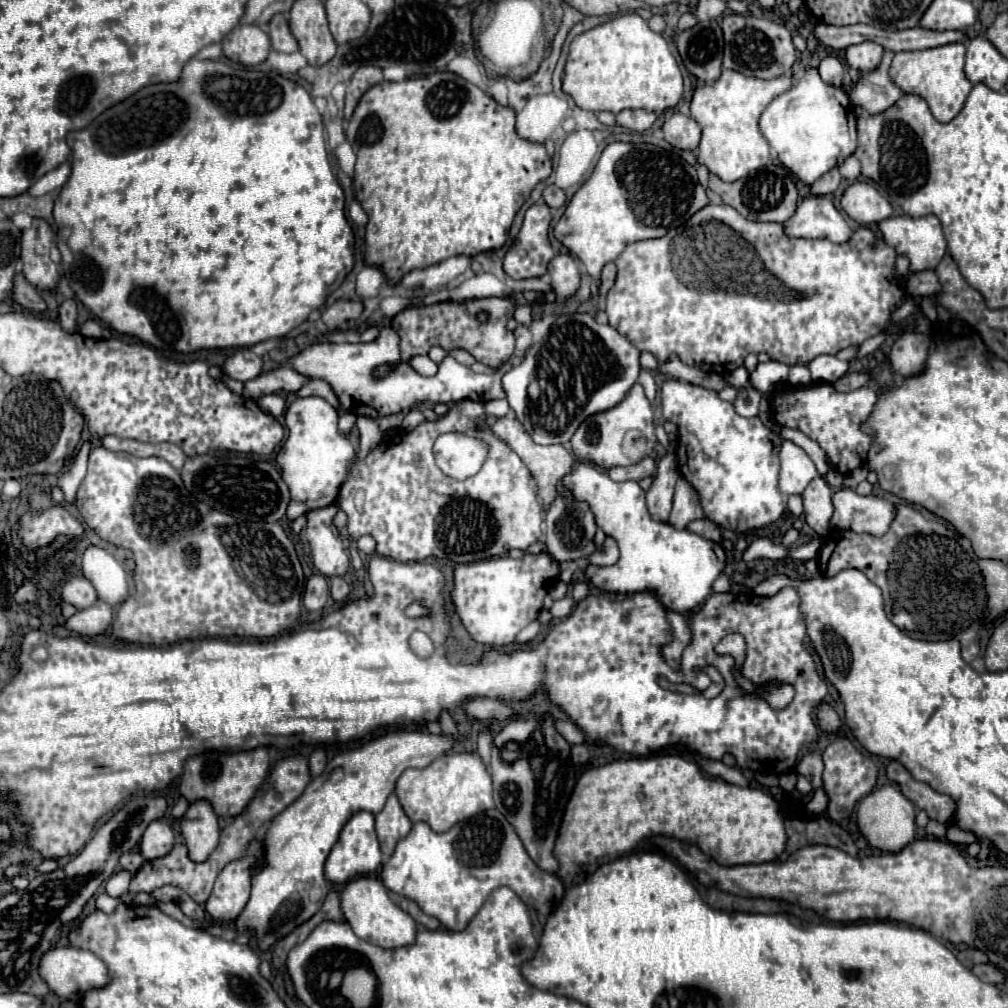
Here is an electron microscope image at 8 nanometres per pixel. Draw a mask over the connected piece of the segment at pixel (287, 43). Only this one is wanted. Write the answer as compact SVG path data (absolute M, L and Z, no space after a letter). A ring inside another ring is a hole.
M283 14L273 16L273 20L269 22L269 28L271 28L271 32L269 32L269 36L271 36L271 44L273 44L275 50L279 50L279 52L287 52L287 54L299 50L297 40L295 40L295 36L291 34L289 20L287 20Z

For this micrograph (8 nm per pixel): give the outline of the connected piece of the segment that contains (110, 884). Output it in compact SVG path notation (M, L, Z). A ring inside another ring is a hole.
M127 870L115 872L115 874L107 880L107 884L105 884L105 892L107 892L109 896L113 896L113 898L123 896L123 894L127 892L127 888L129 888L131 878L133 878L133 872L127 872Z

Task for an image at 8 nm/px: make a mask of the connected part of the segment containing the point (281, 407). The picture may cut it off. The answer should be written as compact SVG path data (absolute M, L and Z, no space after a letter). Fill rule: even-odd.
M269 394L269 396L263 396L261 400L259 400L259 404L261 404L261 408L265 408L265 412L269 412L271 416L281 416L283 412L285 412L285 398L281 396L281 394Z

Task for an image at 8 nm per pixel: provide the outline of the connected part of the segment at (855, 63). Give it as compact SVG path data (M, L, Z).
M861 42L861 44L847 48L845 60L851 68L867 72L867 70L875 70L879 66L883 52L885 52L885 48L875 42Z

